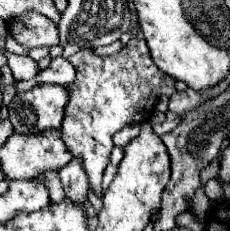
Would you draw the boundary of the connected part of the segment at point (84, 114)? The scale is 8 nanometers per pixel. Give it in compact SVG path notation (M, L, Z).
M132 38L127 46L112 56L98 56L94 50L82 48L70 56L70 64L76 70L76 80L66 84L70 100L64 108L60 132L68 150L84 160L90 188L96 192L96 196L100 196L102 174L110 162L110 152L114 148L112 136L128 124L146 122L152 116L158 98L162 94L174 94L176 80L156 68L144 39Z

